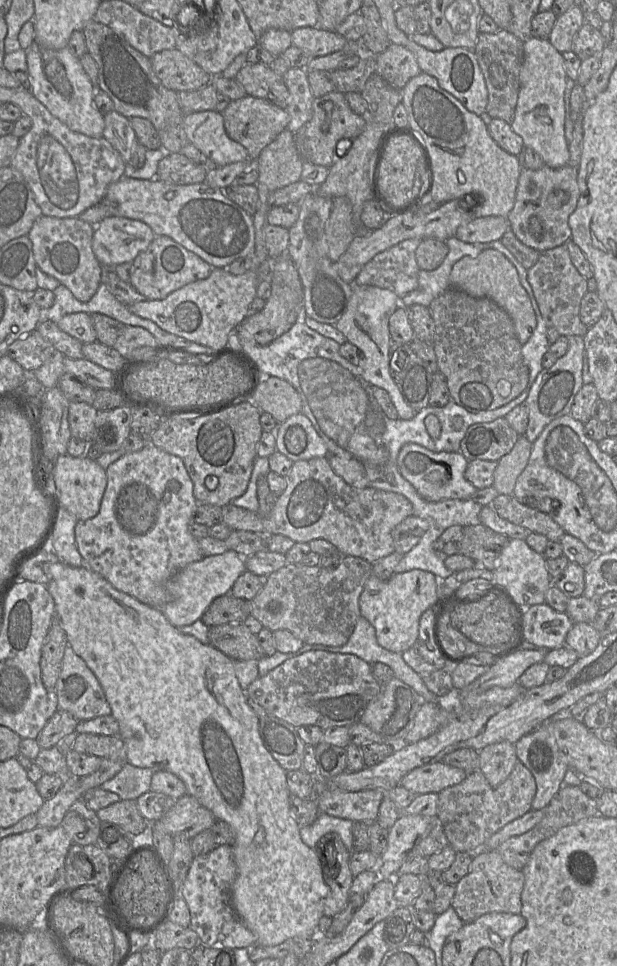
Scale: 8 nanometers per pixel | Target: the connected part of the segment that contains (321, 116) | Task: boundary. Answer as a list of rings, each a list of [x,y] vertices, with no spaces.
[[[335,90],[313,99],[312,118],[295,132],[295,143],[304,162],[330,167],[338,158],[336,145],[343,138],[354,139],[365,128],[368,116],[360,116],[349,107],[345,94]]]

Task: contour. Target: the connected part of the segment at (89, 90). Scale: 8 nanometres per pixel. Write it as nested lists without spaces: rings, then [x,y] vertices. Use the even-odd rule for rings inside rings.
[[[33,42],[25,52],[27,74],[31,83],[30,91],[33,96],[72,131],[93,138],[102,137],[105,126],[104,115],[93,102],[96,87],[84,72],[79,58],[67,47],[47,49],[36,42]]]

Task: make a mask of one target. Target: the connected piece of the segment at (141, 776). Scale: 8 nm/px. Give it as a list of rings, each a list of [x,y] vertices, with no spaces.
[[[125,763],[121,771],[99,788],[116,793],[121,800],[137,800],[151,790],[154,770]]]

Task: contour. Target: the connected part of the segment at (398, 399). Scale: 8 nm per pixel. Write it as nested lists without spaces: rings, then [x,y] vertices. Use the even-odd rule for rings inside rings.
[[[352,284],[352,294],[347,308],[334,326],[345,335],[348,342],[362,351],[363,359],[357,366],[360,368],[363,378],[388,392],[399,418],[411,419],[416,412],[404,400],[389,368],[389,351],[392,345],[389,333],[389,318],[395,309],[401,305],[400,299],[388,289]]]

